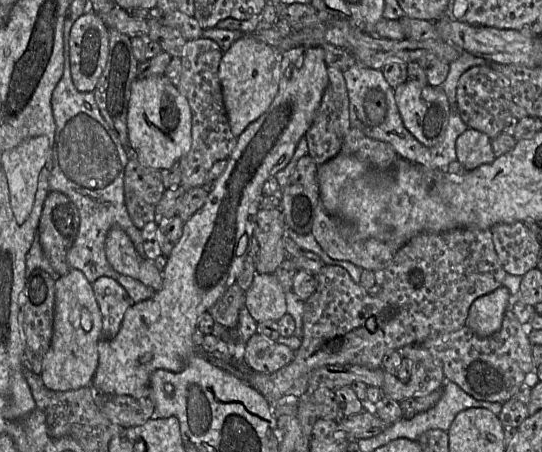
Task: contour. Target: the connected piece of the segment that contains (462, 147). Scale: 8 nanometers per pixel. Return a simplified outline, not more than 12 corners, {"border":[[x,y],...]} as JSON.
{"border":[[471,128],[458,136],[458,162],[467,171],[496,158],[491,139]]}

